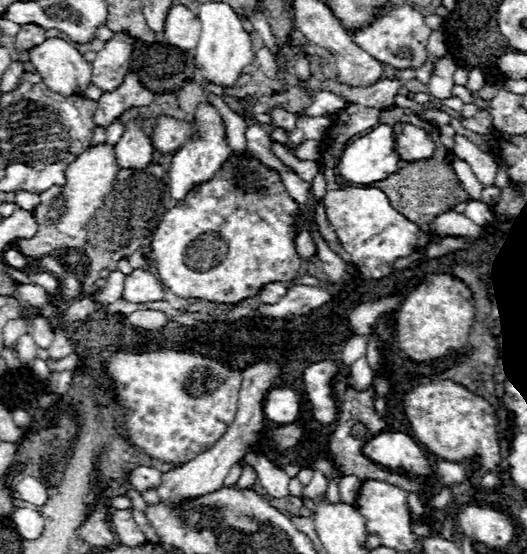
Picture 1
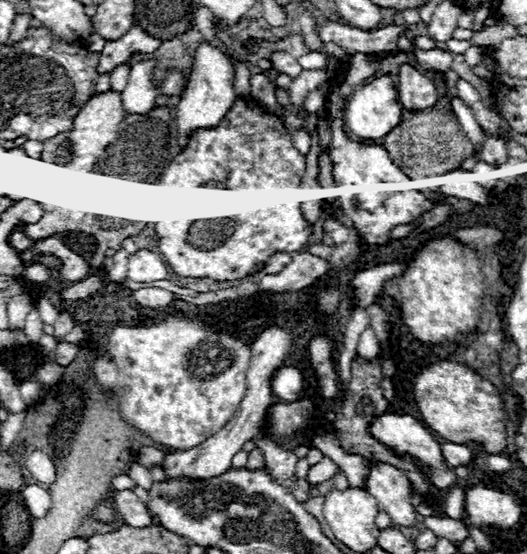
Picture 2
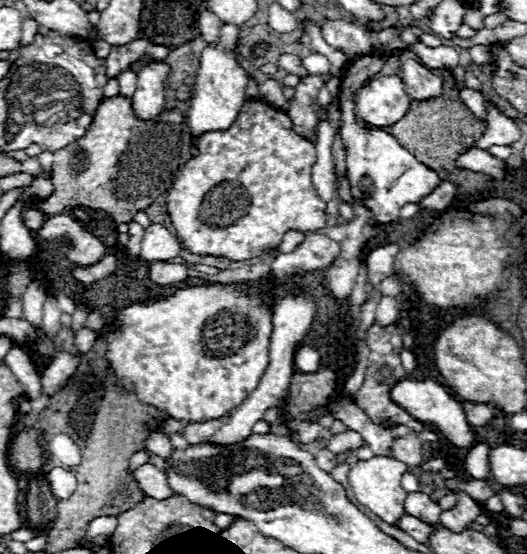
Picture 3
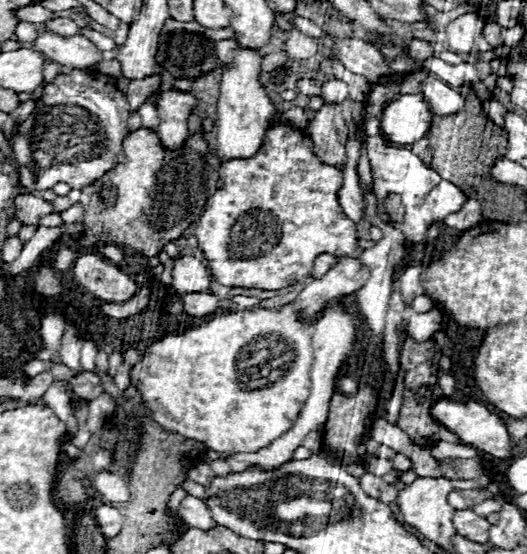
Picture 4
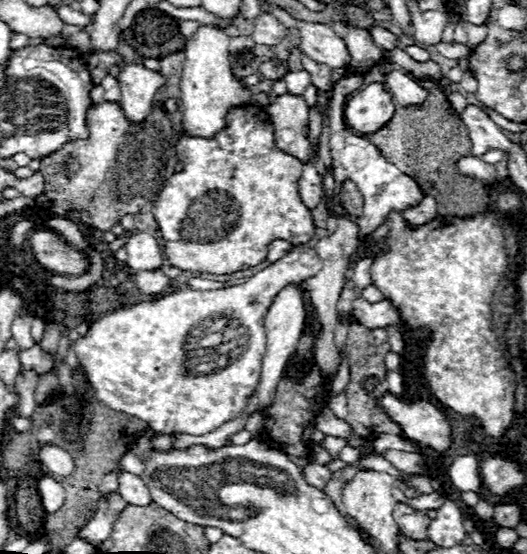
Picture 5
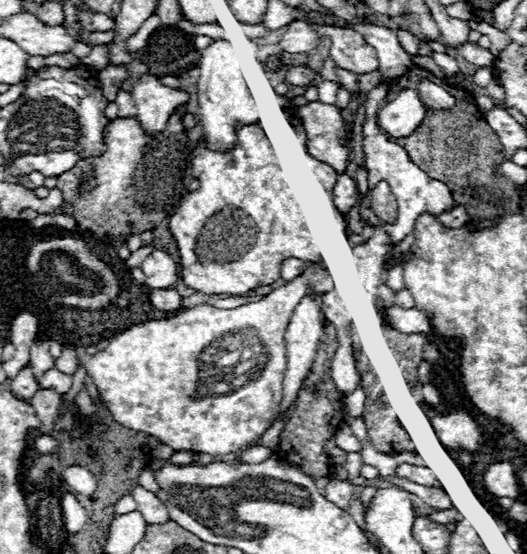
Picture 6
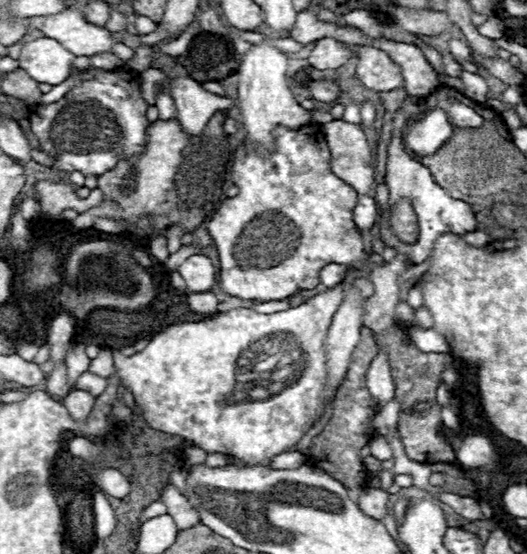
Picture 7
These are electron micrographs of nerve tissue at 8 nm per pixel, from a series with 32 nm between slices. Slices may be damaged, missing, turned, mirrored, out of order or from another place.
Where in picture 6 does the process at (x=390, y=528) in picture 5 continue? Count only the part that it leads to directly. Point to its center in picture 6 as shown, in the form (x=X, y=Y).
(x=391, y=519)

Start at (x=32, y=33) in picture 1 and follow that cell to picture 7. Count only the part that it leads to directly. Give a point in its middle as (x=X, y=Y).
(x=98, y=10)

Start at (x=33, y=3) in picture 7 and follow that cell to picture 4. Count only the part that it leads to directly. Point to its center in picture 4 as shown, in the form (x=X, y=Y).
(x=35, y=13)

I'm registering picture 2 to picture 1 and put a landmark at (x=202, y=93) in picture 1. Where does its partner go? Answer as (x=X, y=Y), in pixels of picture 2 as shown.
(x=206, y=37)

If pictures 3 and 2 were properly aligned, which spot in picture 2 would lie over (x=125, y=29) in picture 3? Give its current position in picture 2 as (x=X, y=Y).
(x=119, y=21)

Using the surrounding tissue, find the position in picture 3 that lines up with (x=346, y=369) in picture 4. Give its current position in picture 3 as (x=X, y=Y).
(x=308, y=345)

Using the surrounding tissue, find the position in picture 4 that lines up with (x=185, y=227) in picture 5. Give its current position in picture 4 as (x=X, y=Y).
(x=228, y=245)

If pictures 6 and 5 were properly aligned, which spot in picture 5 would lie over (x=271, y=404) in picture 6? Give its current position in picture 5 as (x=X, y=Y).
(x=253, y=387)

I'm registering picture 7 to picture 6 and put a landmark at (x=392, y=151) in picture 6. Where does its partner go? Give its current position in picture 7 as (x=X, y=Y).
(x=415, y=171)

